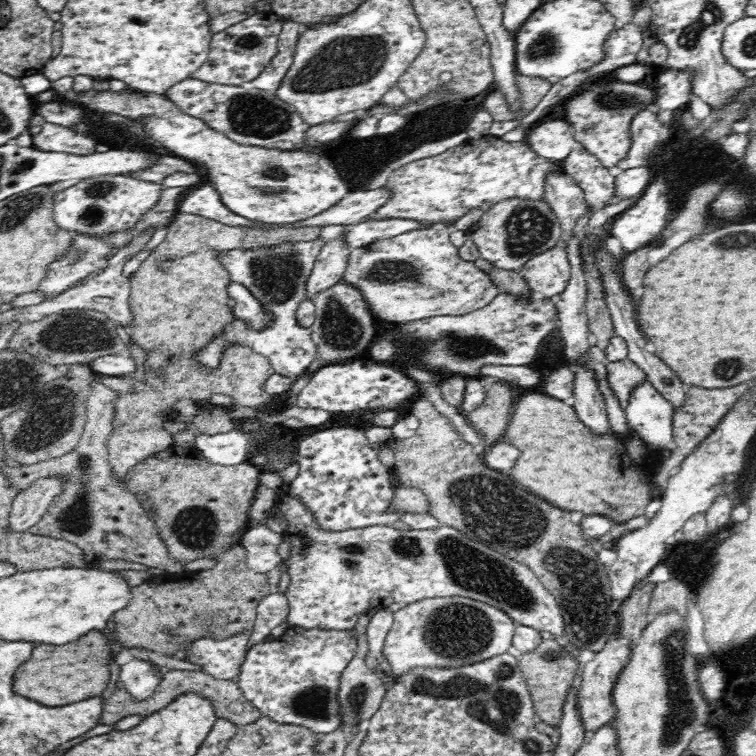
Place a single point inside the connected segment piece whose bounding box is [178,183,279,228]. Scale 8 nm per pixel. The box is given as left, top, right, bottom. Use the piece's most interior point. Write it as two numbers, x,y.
203,200

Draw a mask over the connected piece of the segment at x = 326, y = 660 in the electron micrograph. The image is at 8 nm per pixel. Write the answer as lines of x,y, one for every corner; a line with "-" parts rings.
289,627
282,636
278,638
273,638
272,640
266,638
260,643
257,643
254,647
251,647
241,666
241,671
239,672
239,680
237,685
240,686
245,697
260,710
261,714
271,718
274,722
278,722
282,725
300,725
308,727
312,732
322,734
328,734
340,726
341,724
341,714
339,709
339,699
338,699
338,690
340,690
340,677
343,673
343,670
346,669
346,666
352,661
357,651
357,635
355,630
319,630
311,629
305,630
299,627

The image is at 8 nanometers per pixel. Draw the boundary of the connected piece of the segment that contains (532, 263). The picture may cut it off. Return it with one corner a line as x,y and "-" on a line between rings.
560,241
554,248
536,254
519,270
530,292
543,298
562,294
571,277
571,266
565,250
565,242

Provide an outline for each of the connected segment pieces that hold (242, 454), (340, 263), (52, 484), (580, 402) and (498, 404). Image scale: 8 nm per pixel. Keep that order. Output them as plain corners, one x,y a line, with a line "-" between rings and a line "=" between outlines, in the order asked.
236,429
212,436
196,433
194,447
208,461
230,466
247,462
250,455
247,441
248,436
246,436
246,433
=
345,234
342,238
328,241
320,249
306,284
305,298
313,301
318,292
328,290
343,280
350,250
345,247
=
44,476
22,489
12,502
8,528
11,532
26,532
38,524
52,501
62,492
61,476
=
572,364
576,374
574,374
574,405
575,411
577,412
580,422
584,426
588,426
596,436
604,434
604,432
609,432
609,421
607,416
607,408
604,397
599,391
599,386
597,385
597,380
595,379
595,374
591,368
585,368
581,364
=
499,381
486,390
484,402
466,414
468,423
483,436
486,448
499,442
511,422
516,400
526,392
518,386

